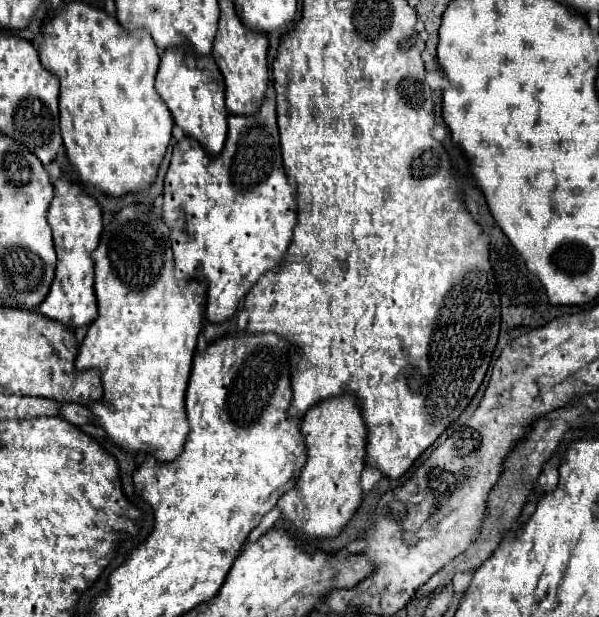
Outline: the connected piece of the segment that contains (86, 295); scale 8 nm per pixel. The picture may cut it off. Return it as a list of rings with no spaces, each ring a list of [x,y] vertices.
[[[61,174],[55,182],[55,194],[47,212],[47,220],[53,230],[53,242],[57,252],[57,270],[47,298],[39,304],[39,312],[47,318],[61,320],[69,328],[89,326],[97,318],[97,300],[93,288],[93,260],[91,252],[99,244],[101,236],[101,208],[93,196],[89,196],[69,176]]]

